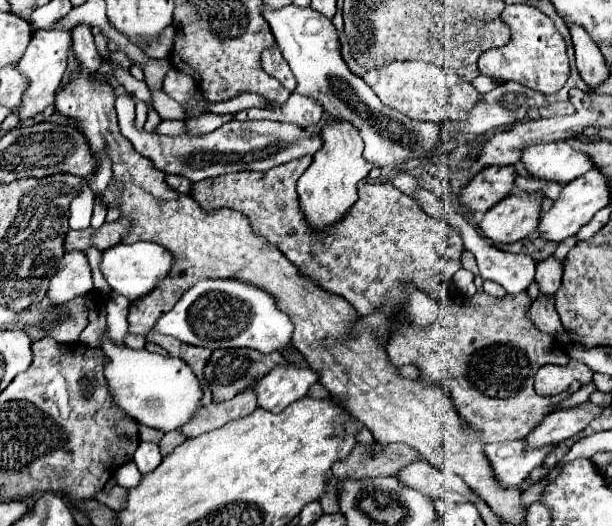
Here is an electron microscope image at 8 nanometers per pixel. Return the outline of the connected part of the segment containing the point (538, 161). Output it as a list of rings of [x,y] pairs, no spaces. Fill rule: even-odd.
[[[566,140],[526,148],[522,162],[526,170],[536,178],[554,180],[560,184],[572,182],[594,166],[592,158],[586,152],[572,150]]]

